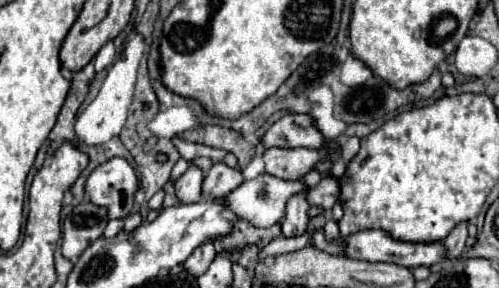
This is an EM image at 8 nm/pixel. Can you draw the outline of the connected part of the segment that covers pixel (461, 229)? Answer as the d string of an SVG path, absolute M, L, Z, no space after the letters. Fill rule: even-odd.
M460 223L456 225L456 229L452 229L452 233L442 241L442 245L446 247L446 259L454 261L462 255L464 245L466 245L466 237L468 237L468 223Z

